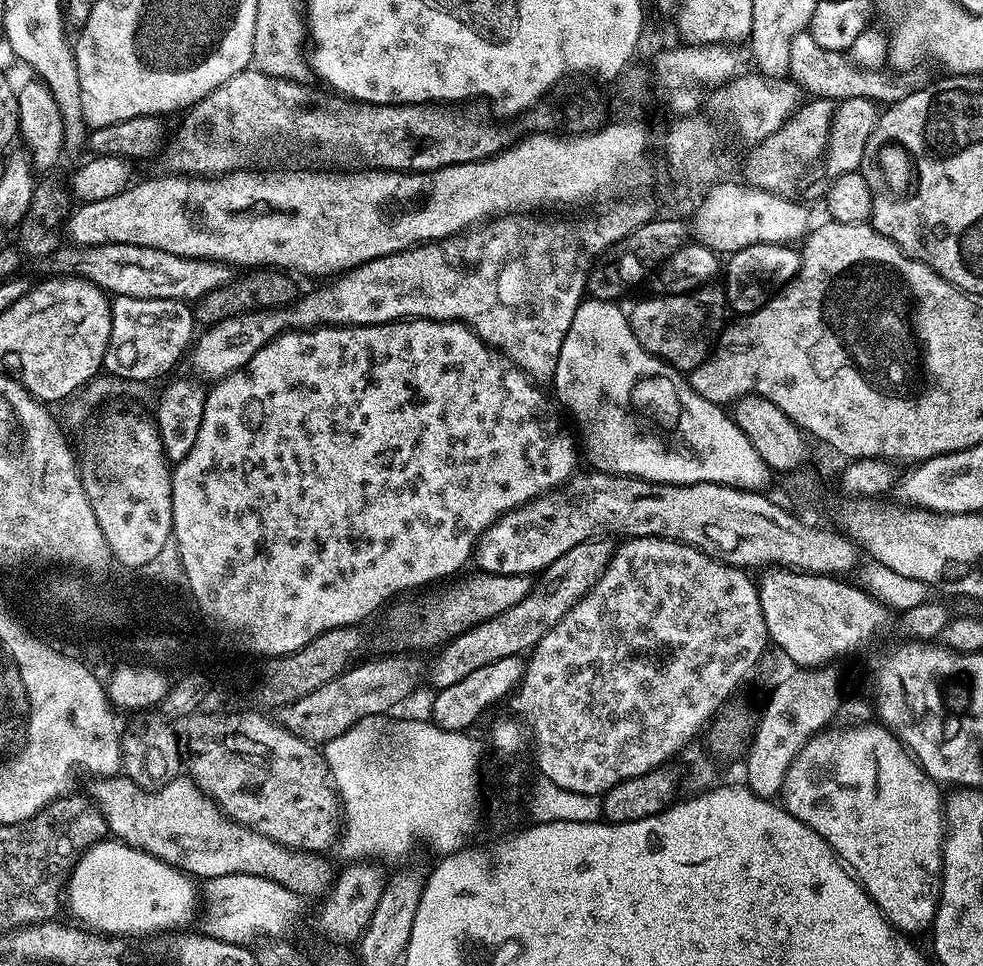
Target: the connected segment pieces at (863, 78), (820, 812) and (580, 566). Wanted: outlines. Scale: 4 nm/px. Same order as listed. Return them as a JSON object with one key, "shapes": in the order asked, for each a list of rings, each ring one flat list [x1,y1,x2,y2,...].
{"shapes":[[[800,32,792,39,788,70,791,79,800,85,809,97,825,100,845,100,846,98,866,98,877,102,892,102,897,99,896,84,883,71,862,68,855,59,843,52,826,50,818,46,810,33]],[[853,723,851,726,837,727,837,731,834,729,821,730,810,737,802,746,802,750,798,750,798,754,790,762,778,796,782,801,782,807,790,815,798,818,798,822,802,822,810,830,817,832,832,847,832,851,847,865,852,875,860,881,860,885,868,891,869,898,879,906,880,913,891,922,893,928,904,934,927,933,932,927,933,920,936,919,936,907,940,905,940,865,946,835,942,788,932,777,924,773,924,769,916,763,912,753,908,751,905,745,901,744,899,736,894,735,890,728,884,727,883,723,875,723]],[[583,540,578,546,570,546,562,558,558,558,550,567,539,573,532,589,508,610,490,618,481,620,462,632,455,633,443,645,444,649,433,658,430,676,436,679,437,689,454,686,466,674,478,670,487,664,498,662,502,658,510,658,527,653,536,647,536,643,553,628,566,614,566,610,574,605,592,588,594,582,606,570,608,560,614,551,613,541]]]}

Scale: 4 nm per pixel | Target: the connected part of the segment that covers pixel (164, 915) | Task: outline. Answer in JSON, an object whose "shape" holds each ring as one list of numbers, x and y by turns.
{"shape":[[105,838,95,841,76,857,66,877,66,908,72,911,73,921,79,922,85,929,96,934,129,938,168,934,191,925,188,923,196,912,195,883,197,884,197,881,183,868,168,864,157,856,124,843,123,840]]}

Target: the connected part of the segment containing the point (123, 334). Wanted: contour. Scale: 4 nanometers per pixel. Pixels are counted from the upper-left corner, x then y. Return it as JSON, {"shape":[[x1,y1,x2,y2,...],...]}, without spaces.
{"shape":[[116,296,111,305,110,340,104,355,103,371,121,381,167,377,167,372,179,362,183,352,185,355,189,351,193,343,193,309,183,300,170,298]]}

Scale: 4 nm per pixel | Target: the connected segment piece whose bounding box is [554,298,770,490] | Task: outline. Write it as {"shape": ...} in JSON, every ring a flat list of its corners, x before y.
{"shape":[[591,298,581,300,574,318,564,328,564,341,558,354,558,366,554,377,557,396,555,396,555,399,565,409,567,409,566,407,572,408,572,416,576,419,577,424,575,424,575,427,578,429,578,436,582,441,583,455,585,452,588,455,589,462,592,463,589,465,597,472,612,472,616,476,637,476,640,480,649,480,659,484,701,484,702,482,710,482,711,484,725,484,731,488,763,489,765,487,763,484,767,482,768,476,770,476,770,470,766,466,766,462,762,462,758,450,754,450,754,446,750,446,750,438,746,438,746,434,738,431,731,415,721,405,710,402,706,398,702,398,702,394,695,392,689,386,685,373,678,368,673,368,672,365,660,360,654,354,650,354,641,346,632,329,629,313,625,309,623,312,619,308,620,306,619,303,611,300,593,300]]}

